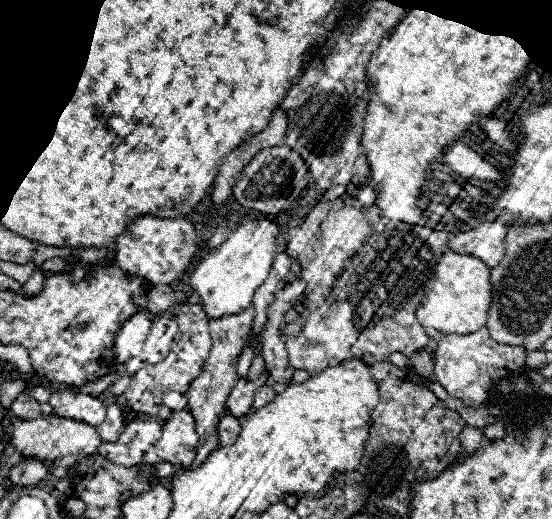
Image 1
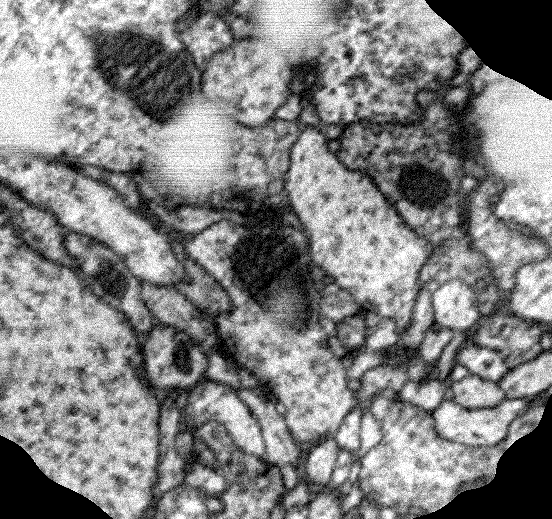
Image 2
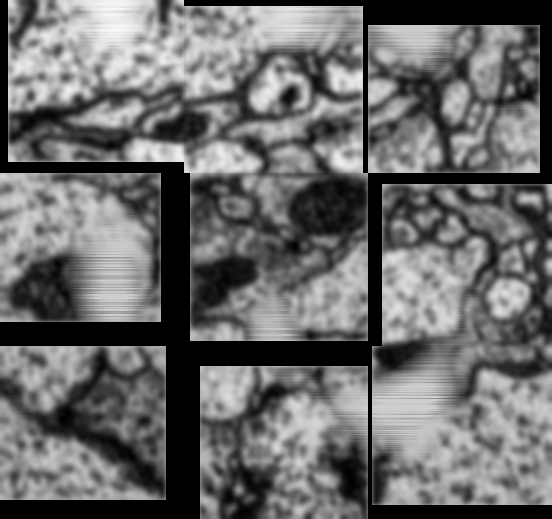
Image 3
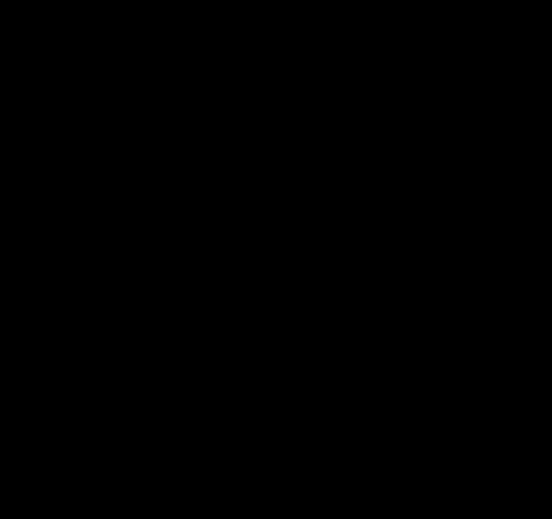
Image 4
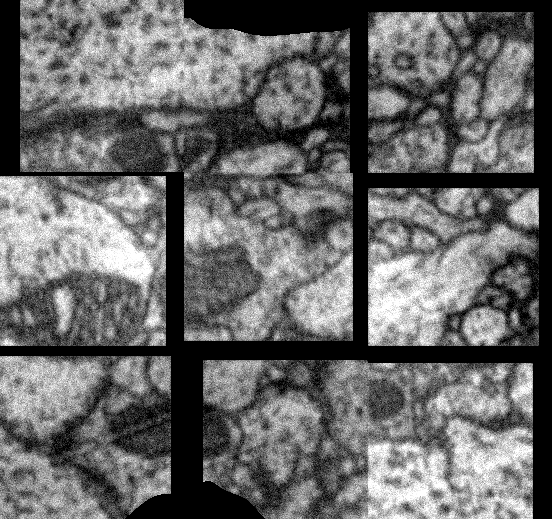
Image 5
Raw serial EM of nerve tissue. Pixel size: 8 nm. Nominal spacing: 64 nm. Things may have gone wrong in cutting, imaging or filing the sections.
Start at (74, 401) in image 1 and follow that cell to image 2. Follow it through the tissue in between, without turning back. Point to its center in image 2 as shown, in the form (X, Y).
(322, 459)

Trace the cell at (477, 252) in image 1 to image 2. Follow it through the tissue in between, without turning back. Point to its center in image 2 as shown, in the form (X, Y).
(209, 34)

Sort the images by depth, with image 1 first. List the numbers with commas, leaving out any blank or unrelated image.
1, 5, 3, 2

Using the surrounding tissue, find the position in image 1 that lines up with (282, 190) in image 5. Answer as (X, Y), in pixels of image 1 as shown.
(269, 298)

